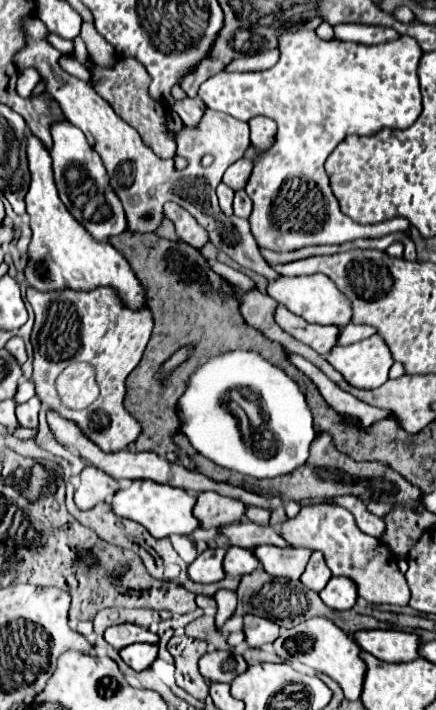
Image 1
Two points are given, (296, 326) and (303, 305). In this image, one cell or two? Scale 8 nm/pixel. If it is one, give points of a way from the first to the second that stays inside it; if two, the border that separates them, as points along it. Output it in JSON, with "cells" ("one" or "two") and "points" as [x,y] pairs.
{"cells":"two","points":[[279,305],[286,306],[292,313],[295,313],[296,315],[303,317],[306,321],[308,321],[308,323],[320,325],[335,325],[339,327]]}

